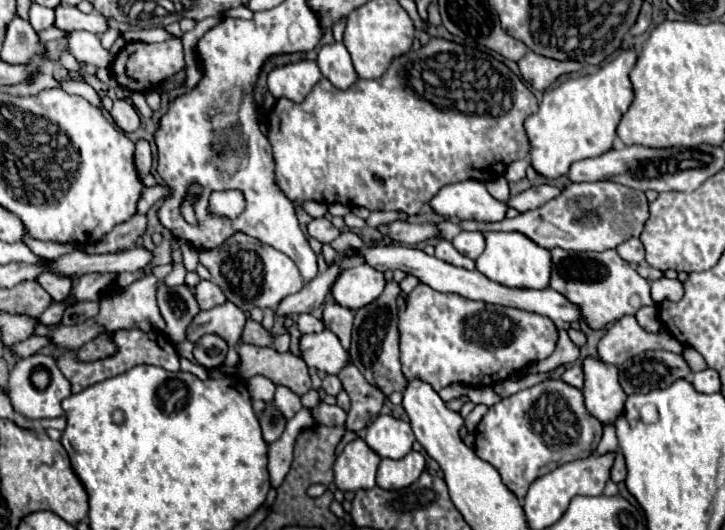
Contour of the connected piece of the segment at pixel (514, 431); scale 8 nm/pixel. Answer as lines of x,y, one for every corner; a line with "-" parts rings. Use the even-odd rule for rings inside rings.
547,378
527,390
521,390
509,398
503,398
499,404
487,410
487,414
481,418
475,430
475,452
481,460
489,462
501,474
503,484
523,502
529,486
537,478
553,472
561,464
585,458
589,456
589,452
595,452
601,440
601,434
603,434
603,424
585,408
583,392
579,388
565,384
563,380

